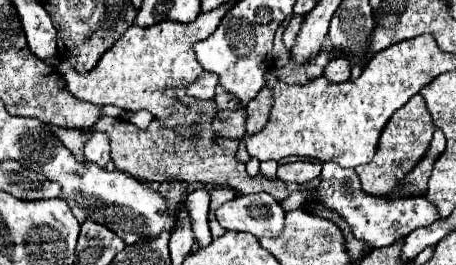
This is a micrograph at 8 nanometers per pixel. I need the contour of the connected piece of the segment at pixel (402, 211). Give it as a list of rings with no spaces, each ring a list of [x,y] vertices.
[[[326,162],[322,168],[322,184],[316,190],[316,200],[330,210],[338,212],[352,228],[354,236],[358,240],[364,240],[372,246],[390,246],[396,240],[406,238],[410,232],[422,226],[430,226],[436,222],[438,210],[432,202],[428,202],[424,196],[420,198],[396,198],[396,200],[384,200],[376,196],[368,196],[360,188],[358,174],[350,168],[340,168],[334,162]]]

